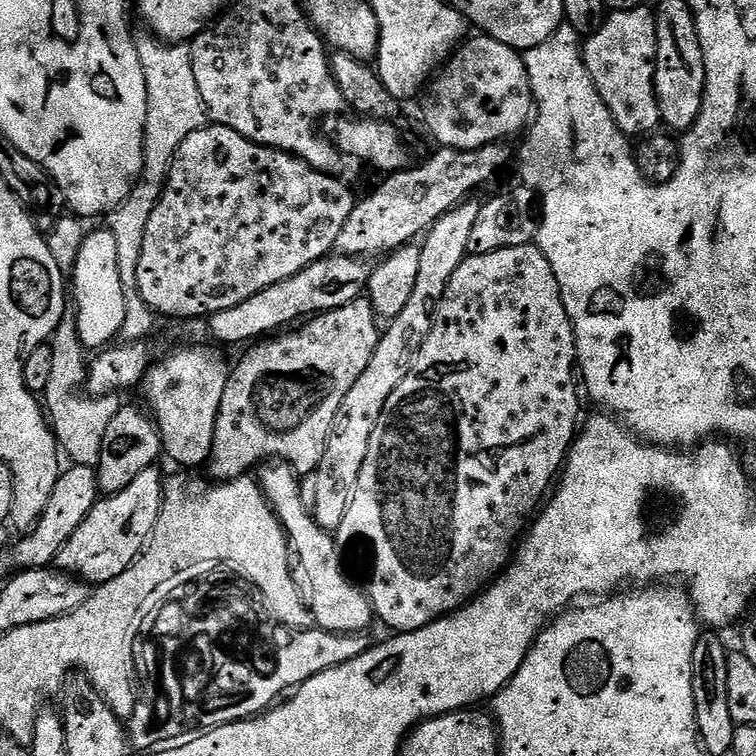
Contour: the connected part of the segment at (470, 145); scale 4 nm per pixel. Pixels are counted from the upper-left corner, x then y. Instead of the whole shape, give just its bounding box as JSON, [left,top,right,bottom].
[423,34,534,150]

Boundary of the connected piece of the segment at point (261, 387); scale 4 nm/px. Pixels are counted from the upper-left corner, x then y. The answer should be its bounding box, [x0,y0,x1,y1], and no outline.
[210,294,382,481]

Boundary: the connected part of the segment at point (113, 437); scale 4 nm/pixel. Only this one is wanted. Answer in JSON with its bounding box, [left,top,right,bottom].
[94,407,161,493]

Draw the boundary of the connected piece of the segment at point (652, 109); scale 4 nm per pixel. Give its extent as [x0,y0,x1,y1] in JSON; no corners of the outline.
[583,6,661,138]

